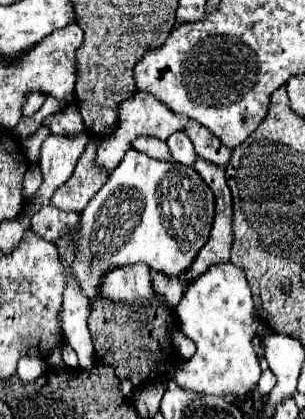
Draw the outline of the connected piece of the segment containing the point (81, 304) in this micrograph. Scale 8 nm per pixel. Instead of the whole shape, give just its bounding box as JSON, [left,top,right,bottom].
[55,150,213,370]

